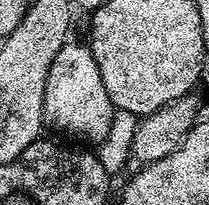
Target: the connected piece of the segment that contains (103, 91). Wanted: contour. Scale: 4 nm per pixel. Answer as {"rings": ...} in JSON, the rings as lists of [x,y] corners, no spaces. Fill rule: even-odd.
{"rings":[[[66,43],[55,55],[47,75],[44,120],[73,137],[90,141],[90,146],[99,147],[107,139],[107,131],[111,131],[114,112],[113,100],[107,95],[107,87],[103,87],[103,75],[99,75],[99,63],[95,63],[88,44]]]}

